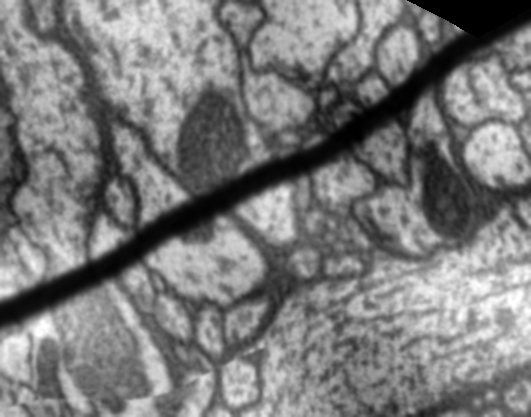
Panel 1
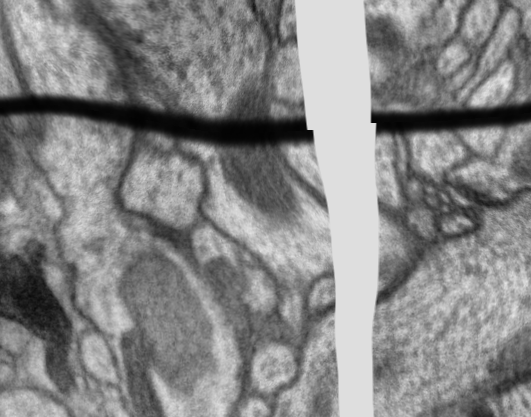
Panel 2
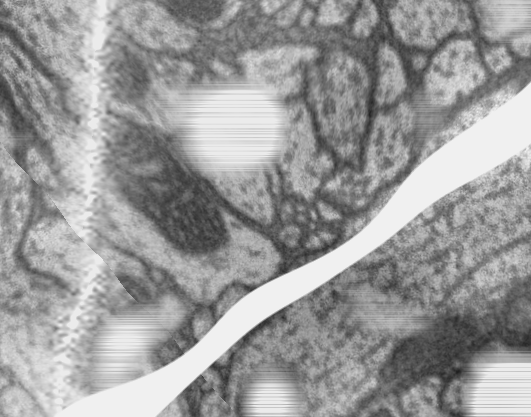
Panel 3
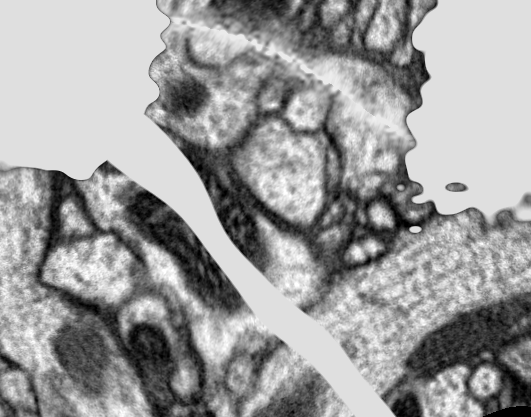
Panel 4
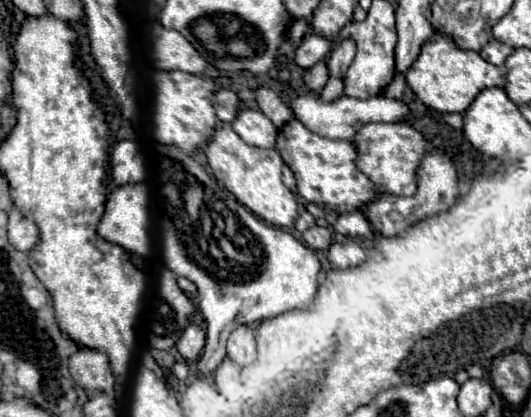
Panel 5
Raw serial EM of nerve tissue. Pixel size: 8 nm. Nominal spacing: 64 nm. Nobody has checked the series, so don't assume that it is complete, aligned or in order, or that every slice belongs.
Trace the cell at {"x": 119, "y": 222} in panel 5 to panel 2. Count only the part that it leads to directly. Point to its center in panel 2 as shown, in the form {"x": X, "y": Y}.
{"x": 171, "y": 189}

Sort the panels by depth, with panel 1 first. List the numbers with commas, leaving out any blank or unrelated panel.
1, 2, 3, 4, 5

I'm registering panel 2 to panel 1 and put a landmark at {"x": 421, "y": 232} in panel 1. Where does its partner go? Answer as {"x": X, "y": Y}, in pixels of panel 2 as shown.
{"x": 506, "y": 183}

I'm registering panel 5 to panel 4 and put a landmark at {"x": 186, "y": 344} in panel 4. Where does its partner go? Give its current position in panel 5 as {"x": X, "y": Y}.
{"x": 192, "y": 305}

